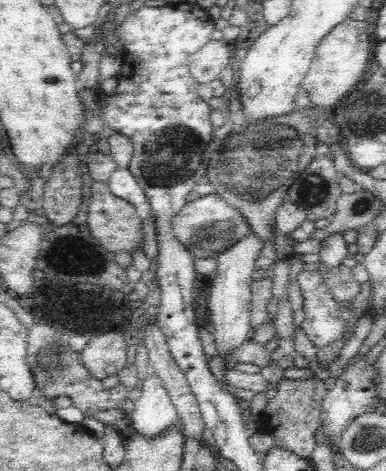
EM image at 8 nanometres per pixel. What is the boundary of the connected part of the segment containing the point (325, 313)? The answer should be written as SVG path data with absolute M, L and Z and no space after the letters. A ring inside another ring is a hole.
M313 267L303 270L297 275L297 280L301 284L301 289L306 298L303 303L305 319L302 327L306 336L314 345L319 348L328 345L330 342L344 336L345 329L348 329L356 320L353 317L353 312L350 309L340 311L332 294L326 293L326 288L319 282L319 276Z

